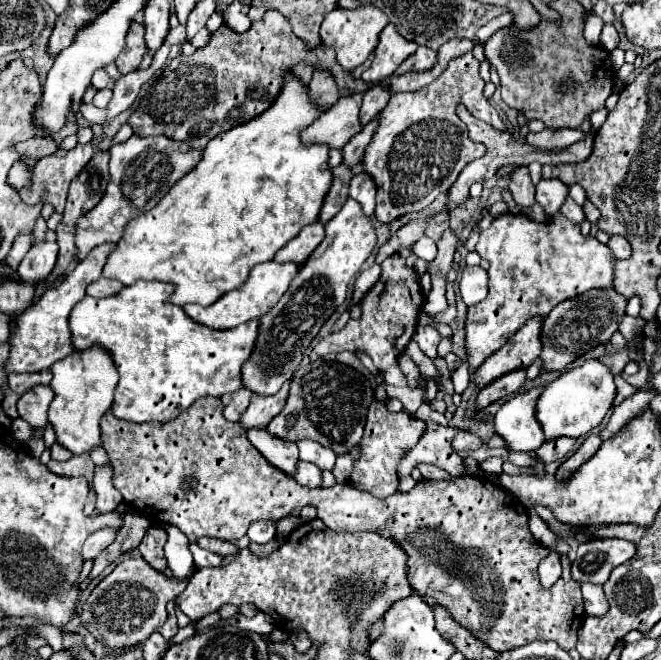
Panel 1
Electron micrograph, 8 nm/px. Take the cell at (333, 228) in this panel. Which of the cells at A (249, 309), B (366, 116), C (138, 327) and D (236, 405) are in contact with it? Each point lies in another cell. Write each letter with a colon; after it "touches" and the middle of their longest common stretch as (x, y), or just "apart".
A: touches (281, 295)
B: apart
C: touches (248, 354)
D: touches (248, 389)

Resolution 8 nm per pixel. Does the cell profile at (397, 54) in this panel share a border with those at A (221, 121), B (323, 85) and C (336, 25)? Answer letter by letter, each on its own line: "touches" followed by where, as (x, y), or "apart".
A: touches (368, 81)
B: apart
C: touches (379, 35)

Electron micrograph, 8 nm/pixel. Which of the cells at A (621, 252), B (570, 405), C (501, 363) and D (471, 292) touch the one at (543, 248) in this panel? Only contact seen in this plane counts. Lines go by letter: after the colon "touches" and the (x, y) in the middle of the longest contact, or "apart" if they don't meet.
A: touches (610, 252)
B: apart
C: touches (507, 341)
D: touches (486, 292)

